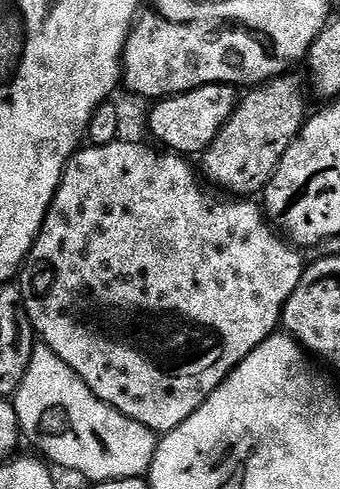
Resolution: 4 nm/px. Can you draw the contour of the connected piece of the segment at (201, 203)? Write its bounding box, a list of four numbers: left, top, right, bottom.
[18,140,306,436]

